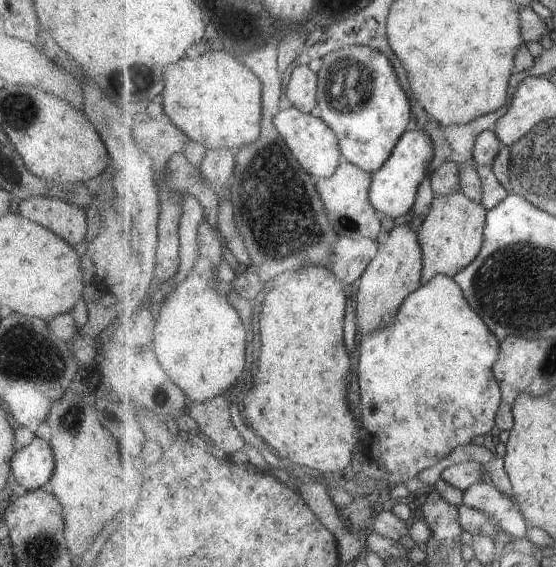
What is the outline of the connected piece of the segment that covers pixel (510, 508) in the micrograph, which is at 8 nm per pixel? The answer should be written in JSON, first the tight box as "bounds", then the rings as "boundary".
{"bounds":[462,481,527,540],"boundary":[[[487,481],[479,482],[473,484],[469,489],[466,489],[463,492],[462,505],[465,505],[470,508],[479,508],[487,511],[487,513],[493,514],[498,526],[501,530],[507,531],[510,533],[515,540],[525,538],[527,533],[526,519],[522,514],[522,510],[519,508],[519,505],[515,505],[515,499],[510,498],[508,495],[501,493],[495,486]]]}

